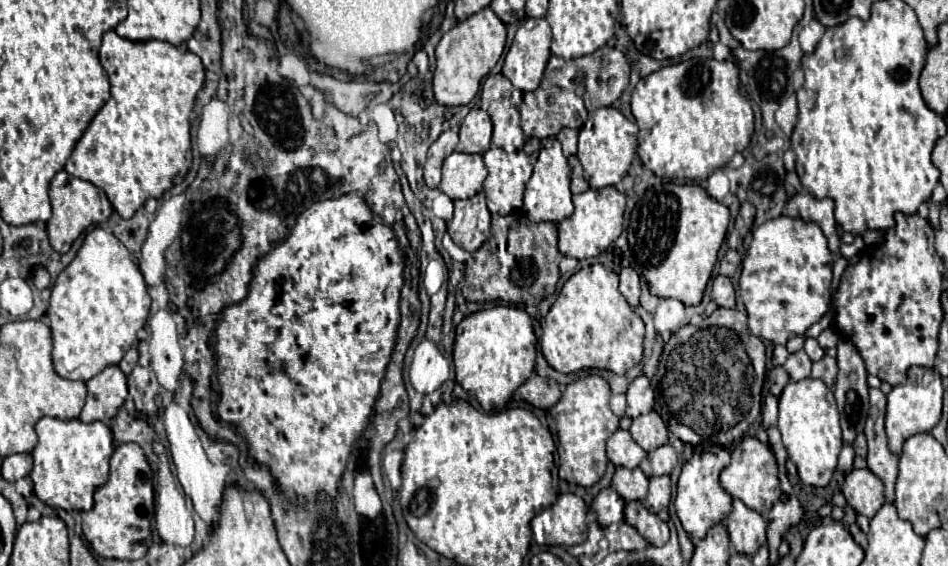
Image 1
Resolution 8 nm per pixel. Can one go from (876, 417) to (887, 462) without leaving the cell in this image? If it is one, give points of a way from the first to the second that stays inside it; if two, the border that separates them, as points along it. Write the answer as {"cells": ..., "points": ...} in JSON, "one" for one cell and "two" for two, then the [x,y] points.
{"cells":"one","points":[[882,440]]}

